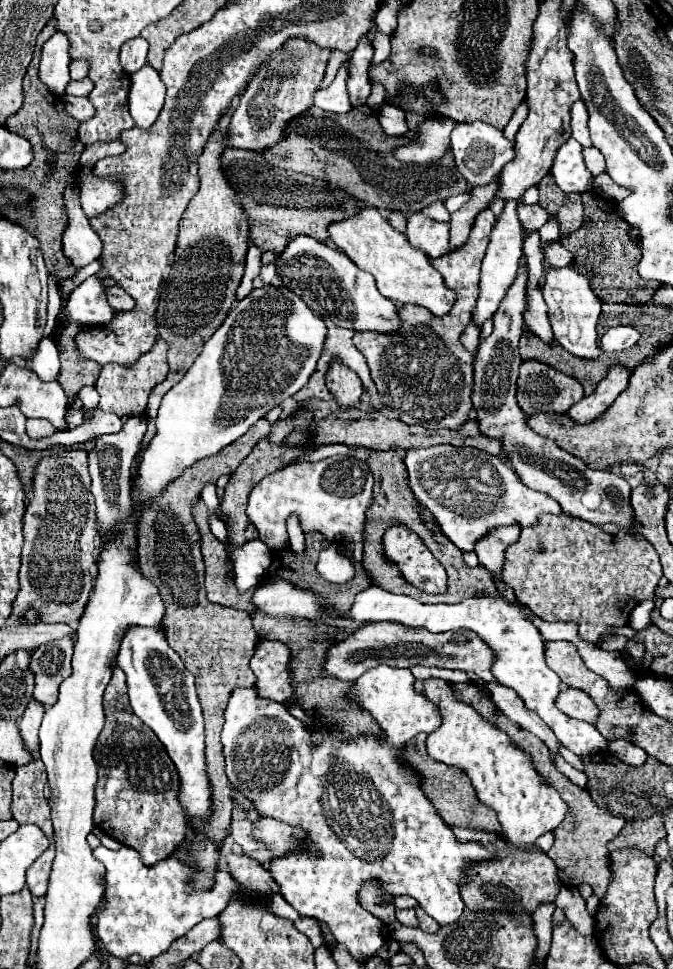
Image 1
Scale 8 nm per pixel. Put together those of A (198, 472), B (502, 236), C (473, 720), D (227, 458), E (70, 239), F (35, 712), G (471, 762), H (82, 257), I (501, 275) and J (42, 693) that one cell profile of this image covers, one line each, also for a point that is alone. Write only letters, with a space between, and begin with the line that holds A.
A D
B I
C G
E H
F
J

